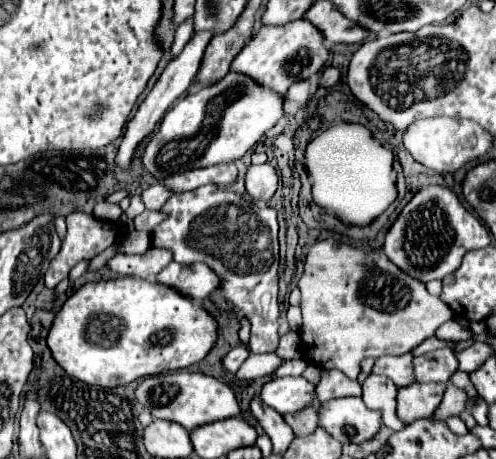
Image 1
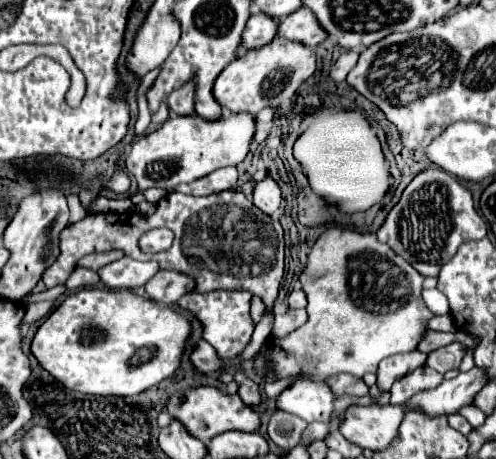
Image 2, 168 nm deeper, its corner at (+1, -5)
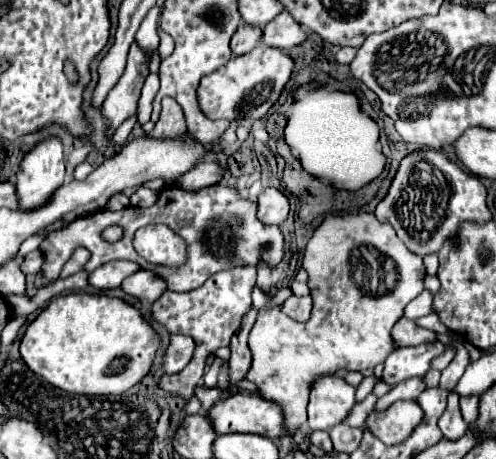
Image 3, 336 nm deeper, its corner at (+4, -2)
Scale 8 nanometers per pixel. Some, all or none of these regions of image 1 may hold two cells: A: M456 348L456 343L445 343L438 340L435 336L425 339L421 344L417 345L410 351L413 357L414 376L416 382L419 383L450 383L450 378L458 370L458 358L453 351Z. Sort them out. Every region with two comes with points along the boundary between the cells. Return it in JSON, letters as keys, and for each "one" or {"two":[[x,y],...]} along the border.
{"A":{"two":[[452,349],[448,346],[441,346],[414,357]]}}

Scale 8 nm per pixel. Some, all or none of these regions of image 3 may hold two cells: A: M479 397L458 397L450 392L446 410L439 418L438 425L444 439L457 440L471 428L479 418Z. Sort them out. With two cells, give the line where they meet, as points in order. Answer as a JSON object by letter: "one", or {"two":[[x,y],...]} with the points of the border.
{"A":{"two":[[460,397],[459,409],[461,417],[470,426]]}}

